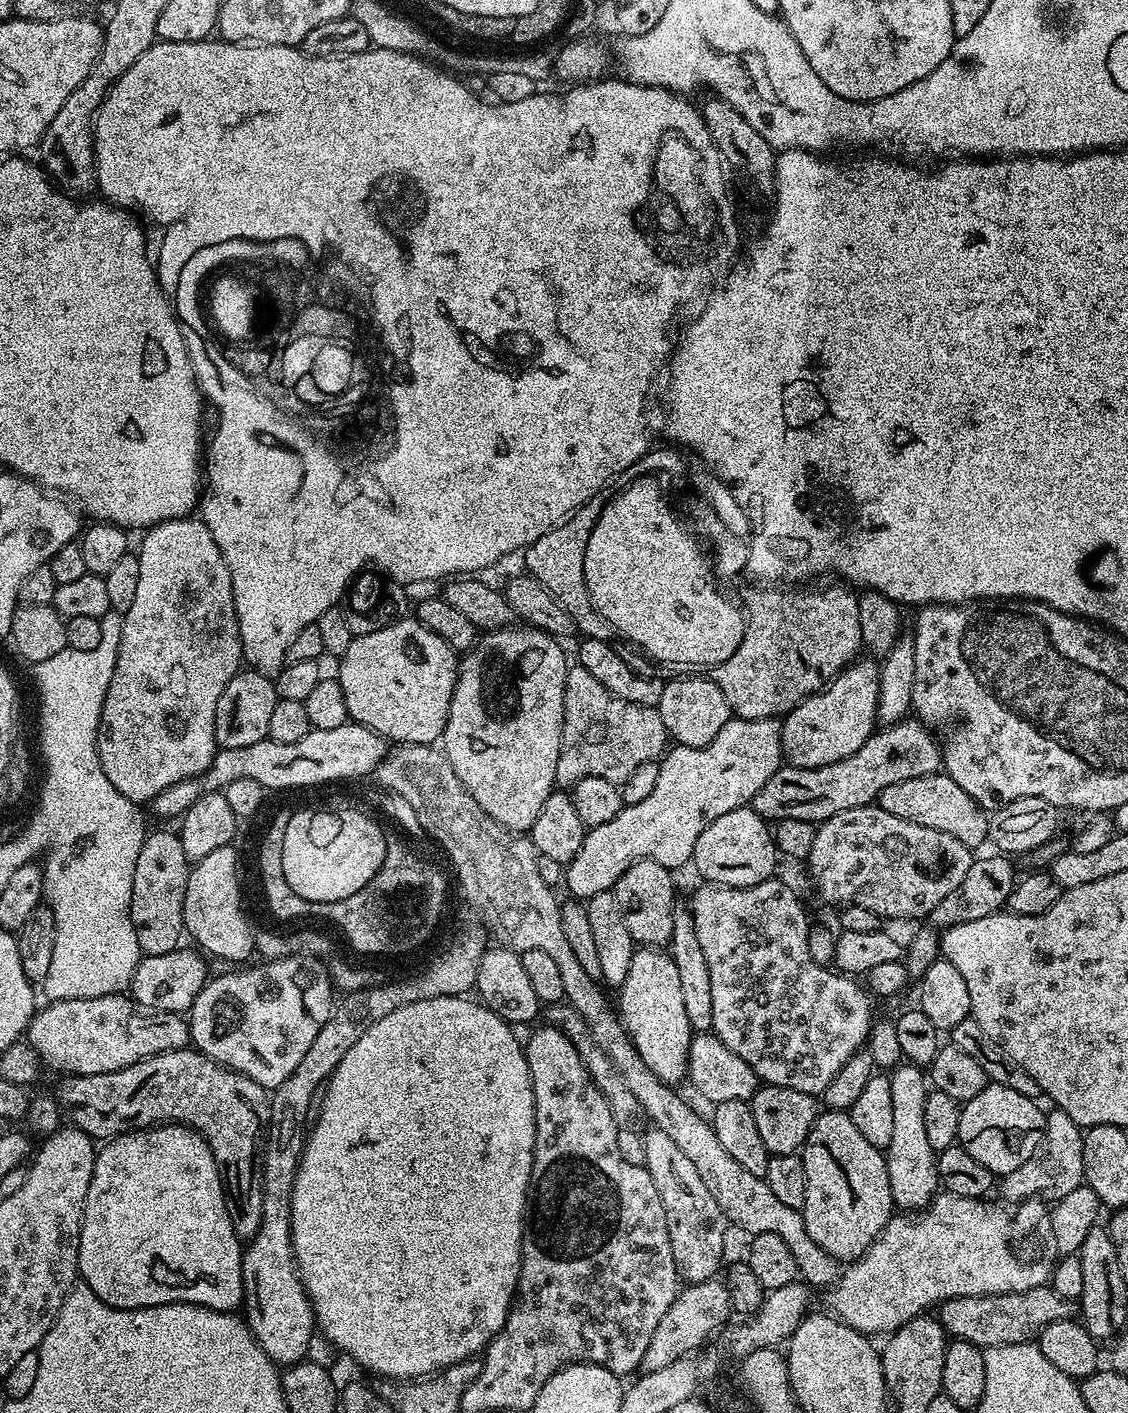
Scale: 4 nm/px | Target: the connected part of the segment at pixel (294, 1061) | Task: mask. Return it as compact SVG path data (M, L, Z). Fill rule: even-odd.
M303 956L278 957L276 959L265 959L259 962L253 968L244 968L248 966L240 966L237 972L224 972L221 976L213 975L205 984L204 989L198 994L198 998L194 998L190 1009L190 1040L196 1051L208 1056L214 1062L218 1062L227 1068L233 1068L235 1072L241 1072L246 1078L250 1078L254 1082L258 1082L265 1090L274 1090L282 1082L286 1082L286 1078L290 1078L290 1074L294 1072L298 1066L298 1062L302 1060L306 1050L310 1050L311 1043L314 1038L318 1038L318 1030L322 1030L322 1026L326 1026L326 1022L331 1018L334 1011L334 987L331 977L328 975L328 969L325 961L320 958L305 958Z

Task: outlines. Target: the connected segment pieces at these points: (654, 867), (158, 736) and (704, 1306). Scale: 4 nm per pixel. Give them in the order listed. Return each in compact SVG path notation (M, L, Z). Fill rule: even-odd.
M639 860L618 878L616 901L622 922L630 930L633 941L640 946L664 946L672 937L673 873L653 860Z
M181 518L155 524L143 533L144 541L140 544L138 555L138 590L130 610L123 612L122 642L118 646L118 658L114 676L106 690L106 698L100 715L100 725L96 731L96 749L99 751L99 762L106 778L123 797L130 798L137 804L149 803L154 797L172 785L186 780L197 779L211 766L218 745L214 734L214 710L218 710L218 698L230 682L230 678L241 671L242 645L240 643L240 624L236 621L232 575L214 542L213 529L207 528L203 519Z
M713 1278L704 1284L688 1284L681 1287L676 1293L676 1300L662 1314L662 1320L658 1322L658 1328L654 1330L654 1336L650 1338L650 1346L646 1346L646 1352L640 1362L640 1368L644 1372L662 1370L670 1366L676 1360L683 1360L699 1346L703 1340L708 1340L721 1331L724 1325L729 1323L733 1315L732 1298L727 1283L723 1279Z

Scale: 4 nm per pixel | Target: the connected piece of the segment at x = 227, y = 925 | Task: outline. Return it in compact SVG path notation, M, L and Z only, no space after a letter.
M227 844L222 846L218 850L214 850L214 854L206 854L206 858L202 858L197 862L197 864L191 865L190 871L188 873L188 881L186 882L186 898L184 899L184 926L189 937L193 936L198 943L201 944L199 947L203 949L209 957L212 956L221 956L224 960L240 960L236 962L244 962L248 955L253 955L253 933L254 928L248 925L248 920L244 917L244 908L240 905L240 856L235 852L235 847L232 844Z

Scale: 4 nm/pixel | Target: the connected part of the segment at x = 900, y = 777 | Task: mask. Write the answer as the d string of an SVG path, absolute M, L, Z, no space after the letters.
M905 718L873 731L870 739L858 750L854 750L850 758L830 762L830 766L781 766L773 776L766 778L766 784L754 794L750 806L769 822L798 818L815 825L847 808L879 801L886 786L894 786L911 776L928 776L932 772L941 771L941 768L942 748L937 737L919 720Z

